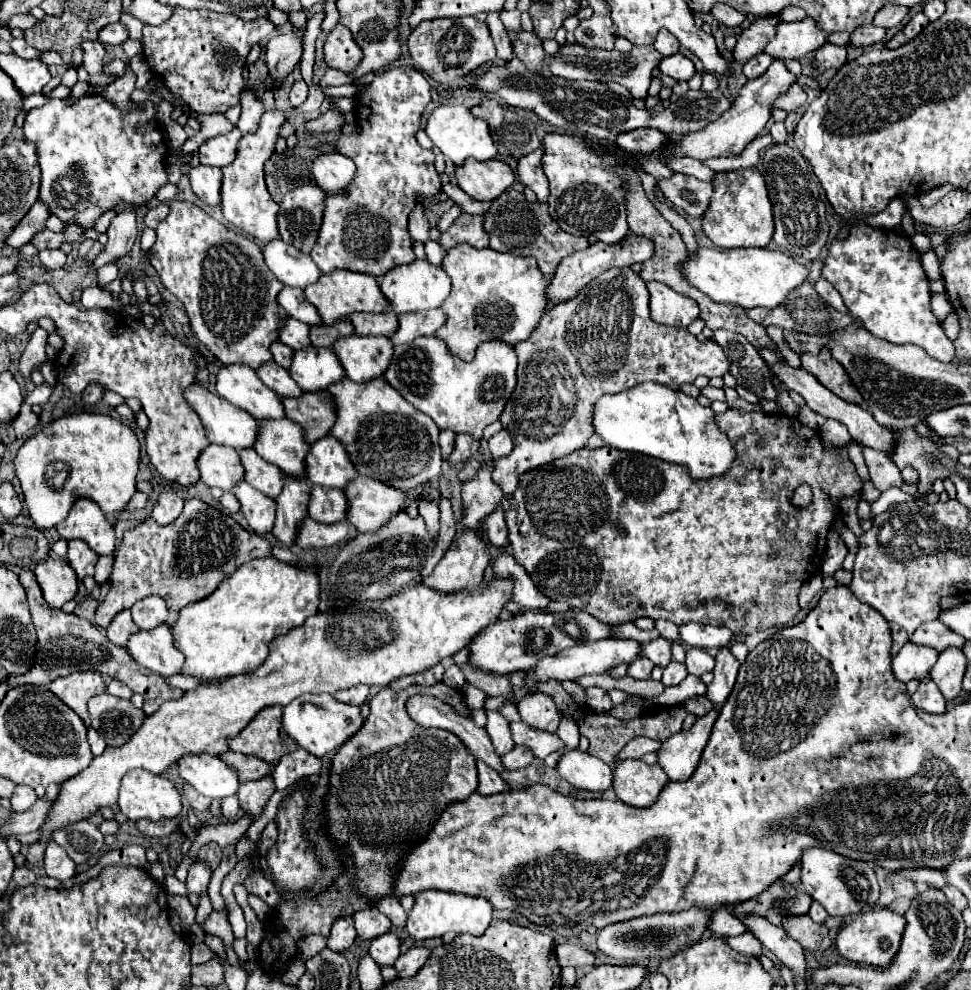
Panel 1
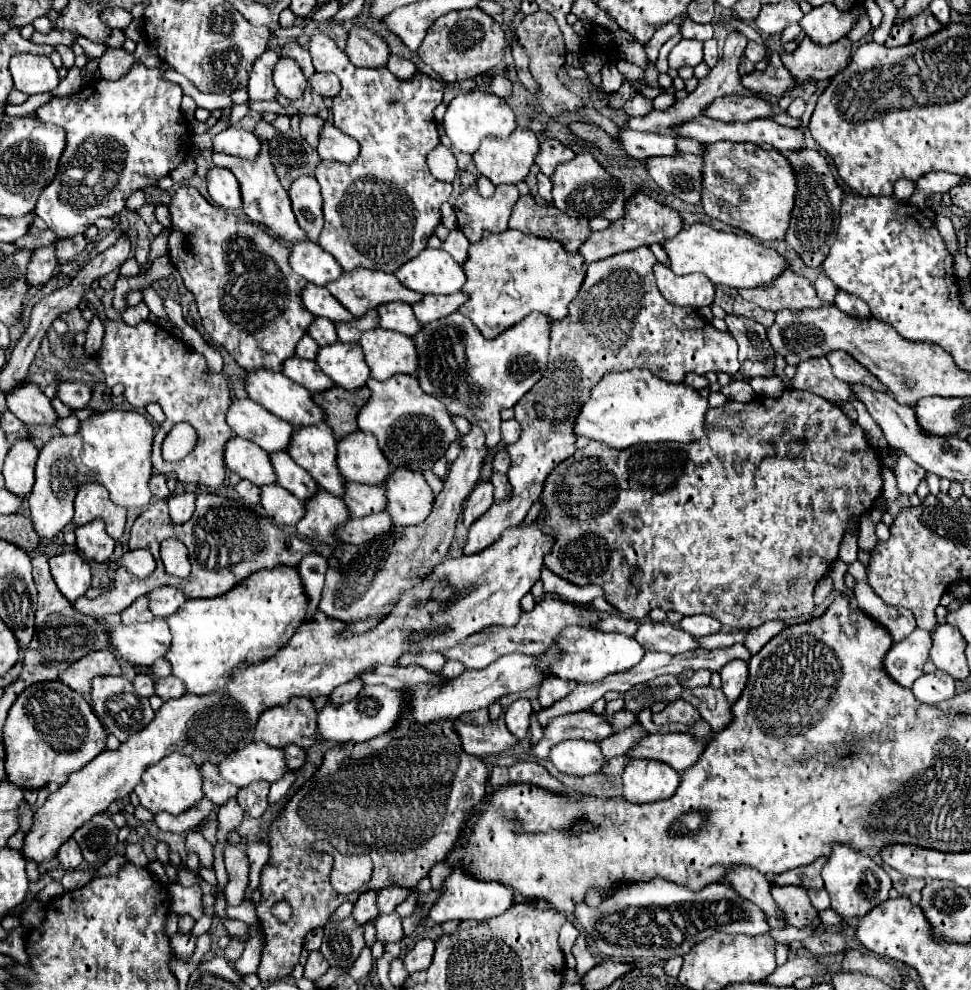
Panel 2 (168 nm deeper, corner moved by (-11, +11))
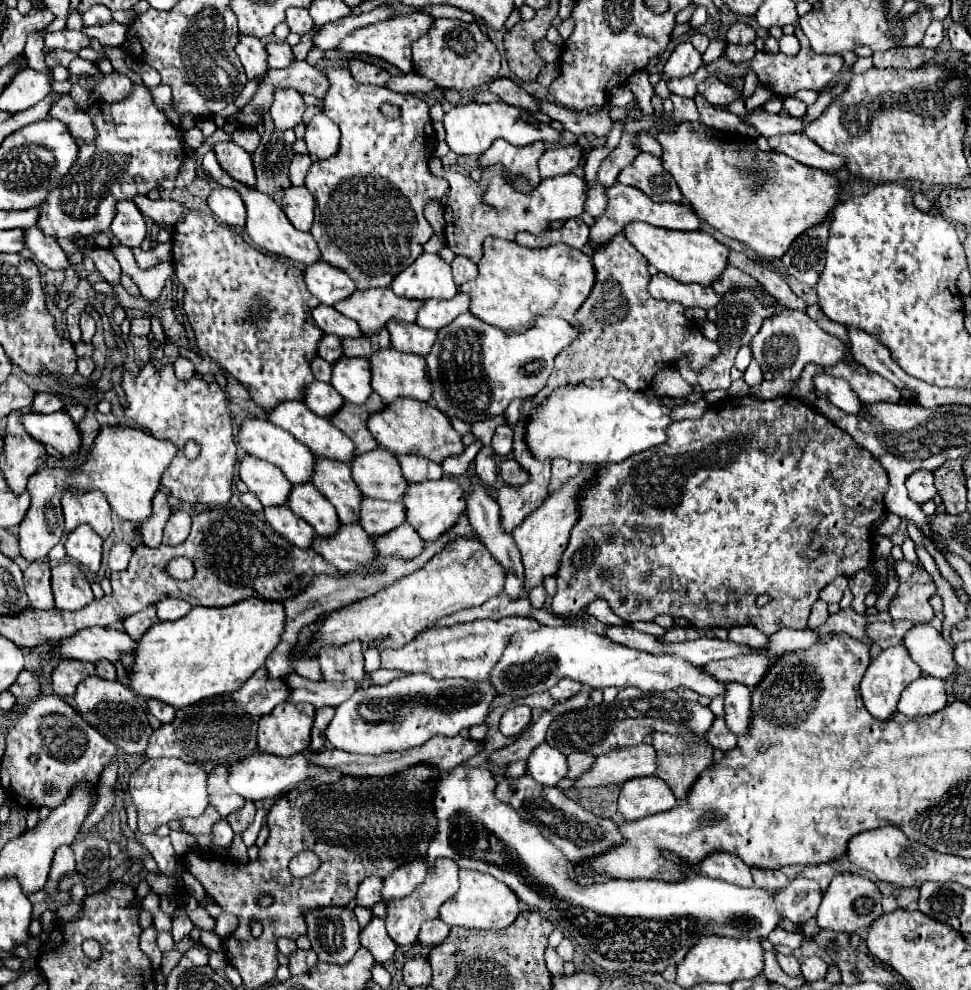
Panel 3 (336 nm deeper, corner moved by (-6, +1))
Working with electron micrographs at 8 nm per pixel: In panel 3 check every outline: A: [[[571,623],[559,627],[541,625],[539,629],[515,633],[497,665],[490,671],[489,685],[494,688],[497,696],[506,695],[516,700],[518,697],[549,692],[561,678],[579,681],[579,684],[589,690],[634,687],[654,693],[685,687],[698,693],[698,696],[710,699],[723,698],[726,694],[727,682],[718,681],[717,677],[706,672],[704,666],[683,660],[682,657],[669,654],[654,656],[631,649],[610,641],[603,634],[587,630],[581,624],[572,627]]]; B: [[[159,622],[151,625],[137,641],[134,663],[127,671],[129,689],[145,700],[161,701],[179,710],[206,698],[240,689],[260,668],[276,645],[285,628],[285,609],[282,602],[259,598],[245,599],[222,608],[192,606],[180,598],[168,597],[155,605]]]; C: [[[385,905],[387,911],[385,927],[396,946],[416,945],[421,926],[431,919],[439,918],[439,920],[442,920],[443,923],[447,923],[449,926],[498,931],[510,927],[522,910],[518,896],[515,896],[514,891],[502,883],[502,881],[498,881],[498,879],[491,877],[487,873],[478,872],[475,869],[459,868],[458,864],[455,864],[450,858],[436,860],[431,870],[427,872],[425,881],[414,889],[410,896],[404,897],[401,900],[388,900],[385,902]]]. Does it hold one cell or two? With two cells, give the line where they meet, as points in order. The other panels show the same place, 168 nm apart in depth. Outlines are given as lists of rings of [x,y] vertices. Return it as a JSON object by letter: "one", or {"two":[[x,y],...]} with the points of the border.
{"A":"one","B":{"two":[[193,606],[180,618],[159,622]]},"C":{"two":[[459,868],[457,890],[439,907],[439,917]]}}

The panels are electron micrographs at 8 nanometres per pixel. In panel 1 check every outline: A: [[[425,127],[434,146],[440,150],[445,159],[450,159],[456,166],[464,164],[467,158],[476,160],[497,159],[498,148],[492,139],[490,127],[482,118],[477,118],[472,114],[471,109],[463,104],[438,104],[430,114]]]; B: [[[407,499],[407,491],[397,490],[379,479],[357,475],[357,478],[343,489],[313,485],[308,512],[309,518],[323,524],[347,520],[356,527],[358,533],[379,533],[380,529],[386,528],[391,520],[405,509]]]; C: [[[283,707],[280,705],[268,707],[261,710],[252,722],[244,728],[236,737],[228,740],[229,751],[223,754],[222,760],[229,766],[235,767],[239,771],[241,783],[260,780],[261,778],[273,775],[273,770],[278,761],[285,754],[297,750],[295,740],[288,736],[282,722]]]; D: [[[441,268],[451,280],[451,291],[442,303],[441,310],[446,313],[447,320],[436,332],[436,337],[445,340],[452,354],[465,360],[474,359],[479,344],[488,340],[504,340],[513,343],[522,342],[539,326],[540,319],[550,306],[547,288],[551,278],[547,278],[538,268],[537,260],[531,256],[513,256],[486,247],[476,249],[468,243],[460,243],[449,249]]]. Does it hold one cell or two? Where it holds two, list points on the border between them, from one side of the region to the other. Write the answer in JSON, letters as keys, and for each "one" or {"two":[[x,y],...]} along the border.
{"A":"one","B":{"two":[[343,489],[348,504],[347,519]]},"C":{"two":[[229,750],[255,754],[274,765]]},"D":"one"}

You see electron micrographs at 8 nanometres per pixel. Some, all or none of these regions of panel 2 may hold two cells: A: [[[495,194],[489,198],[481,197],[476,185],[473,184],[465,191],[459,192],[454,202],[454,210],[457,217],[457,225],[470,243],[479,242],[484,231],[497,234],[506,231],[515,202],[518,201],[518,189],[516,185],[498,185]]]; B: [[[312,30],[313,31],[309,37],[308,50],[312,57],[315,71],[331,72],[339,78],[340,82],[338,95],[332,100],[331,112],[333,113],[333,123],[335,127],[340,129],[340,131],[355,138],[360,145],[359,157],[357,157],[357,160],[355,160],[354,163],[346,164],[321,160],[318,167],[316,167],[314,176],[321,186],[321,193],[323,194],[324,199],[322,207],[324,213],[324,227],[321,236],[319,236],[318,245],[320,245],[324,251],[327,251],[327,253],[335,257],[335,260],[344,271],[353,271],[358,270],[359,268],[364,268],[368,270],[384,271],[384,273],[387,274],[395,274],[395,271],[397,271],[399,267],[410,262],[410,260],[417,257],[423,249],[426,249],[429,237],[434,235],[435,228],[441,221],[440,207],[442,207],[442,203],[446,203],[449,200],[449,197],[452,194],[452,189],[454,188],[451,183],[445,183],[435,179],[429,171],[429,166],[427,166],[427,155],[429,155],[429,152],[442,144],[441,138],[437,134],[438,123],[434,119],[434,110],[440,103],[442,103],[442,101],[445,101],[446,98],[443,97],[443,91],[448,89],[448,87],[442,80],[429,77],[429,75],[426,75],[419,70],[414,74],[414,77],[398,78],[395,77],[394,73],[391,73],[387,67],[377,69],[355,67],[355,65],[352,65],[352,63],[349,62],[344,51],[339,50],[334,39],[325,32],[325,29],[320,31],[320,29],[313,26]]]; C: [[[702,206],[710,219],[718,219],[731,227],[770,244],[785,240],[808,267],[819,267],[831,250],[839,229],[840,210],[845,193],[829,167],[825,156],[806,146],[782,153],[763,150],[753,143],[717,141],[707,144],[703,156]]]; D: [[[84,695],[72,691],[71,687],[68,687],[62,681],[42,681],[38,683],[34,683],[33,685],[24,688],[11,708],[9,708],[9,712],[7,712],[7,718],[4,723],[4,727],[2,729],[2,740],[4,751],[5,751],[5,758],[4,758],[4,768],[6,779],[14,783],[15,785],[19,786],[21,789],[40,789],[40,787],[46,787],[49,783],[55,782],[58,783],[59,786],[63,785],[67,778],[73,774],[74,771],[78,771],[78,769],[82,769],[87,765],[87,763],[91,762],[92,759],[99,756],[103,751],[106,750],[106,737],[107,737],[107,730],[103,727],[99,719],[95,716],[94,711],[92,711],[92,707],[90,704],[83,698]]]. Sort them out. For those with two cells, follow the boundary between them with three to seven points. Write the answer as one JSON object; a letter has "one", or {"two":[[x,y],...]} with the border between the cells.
{"A":"one","B":"one","C":{"two":[[783,153],[795,179],[793,206],[790,210],[784,239]]},"D":"one"}

